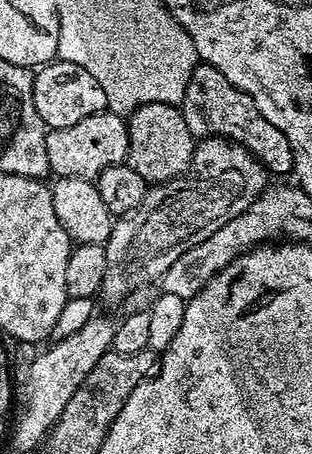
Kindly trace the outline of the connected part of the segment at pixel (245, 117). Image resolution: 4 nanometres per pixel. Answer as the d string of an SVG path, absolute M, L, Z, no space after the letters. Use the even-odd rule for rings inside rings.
M200 64L193 68L193 76L189 76L189 88L185 88L181 109L185 124L189 124L189 132L196 140L225 138L235 142L249 151L271 176L290 175L294 171L293 148L289 140L285 140L285 132L281 132L281 128L273 128L273 124L261 116L261 108L253 104L251 97L241 92L241 88L229 84L229 79L210 64Z

